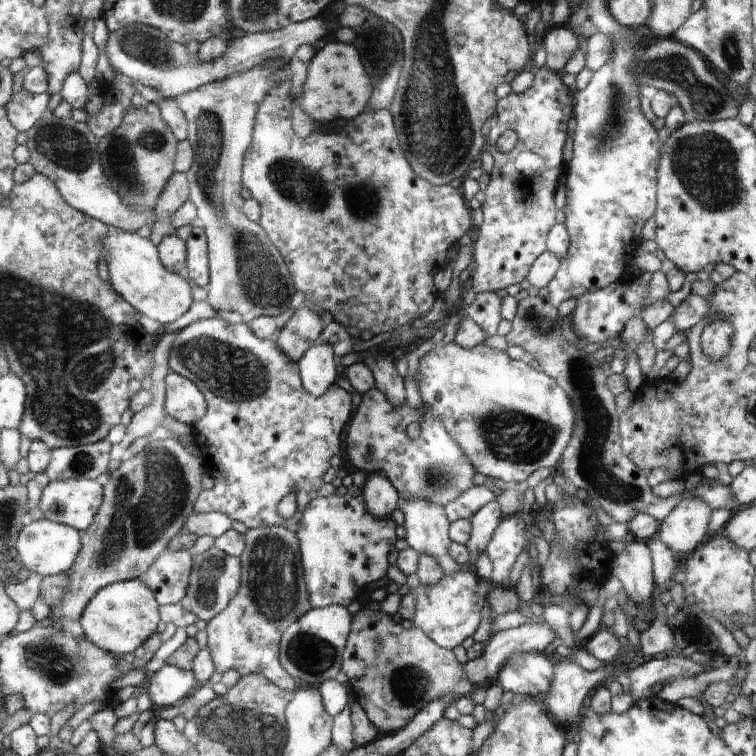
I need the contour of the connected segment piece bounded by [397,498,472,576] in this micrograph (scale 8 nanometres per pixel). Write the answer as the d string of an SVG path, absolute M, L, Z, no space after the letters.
M399 498L397 508L404 513L403 526L406 528L405 539L408 544L418 552L419 556L434 556L438 566L442 569L443 576L454 576L460 572L468 572L472 568L470 563L458 564L450 556L449 520L445 515L445 507L420 500L420 498Z

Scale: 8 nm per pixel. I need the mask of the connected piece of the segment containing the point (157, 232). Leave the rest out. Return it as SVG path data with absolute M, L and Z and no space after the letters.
M186 174L172 175L153 212L154 221L149 239L154 245L159 246L165 236L175 234L174 226L172 226L172 214L188 200L189 194Z

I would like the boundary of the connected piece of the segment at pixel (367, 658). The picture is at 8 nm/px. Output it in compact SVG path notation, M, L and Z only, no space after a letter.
M365 606L354 616L351 636L344 650L344 674L349 678L356 702L380 735L406 727L438 696L463 697L478 690L468 682L452 650L444 650L422 630L405 629L396 617Z

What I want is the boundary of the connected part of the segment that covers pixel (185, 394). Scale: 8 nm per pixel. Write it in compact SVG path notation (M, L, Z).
M169 371L165 383L166 415L192 426L207 414L206 397L191 380Z

